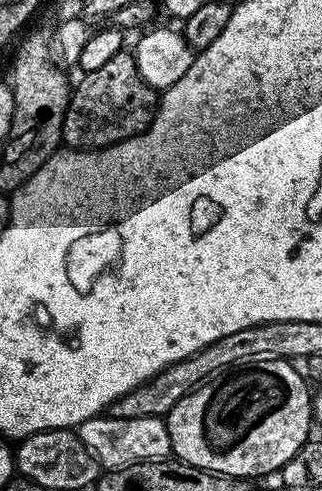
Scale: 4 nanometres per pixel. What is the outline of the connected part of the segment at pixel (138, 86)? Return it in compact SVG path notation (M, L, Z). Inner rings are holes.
M130 52L113 55L109 63L97 67L97 71L83 73L80 78L79 86L76 84L71 90L71 101L67 105L67 114L63 120L62 144L67 149L107 149L119 141L127 141L139 133L144 133L151 126L157 108L157 93L141 79L134 56Z

